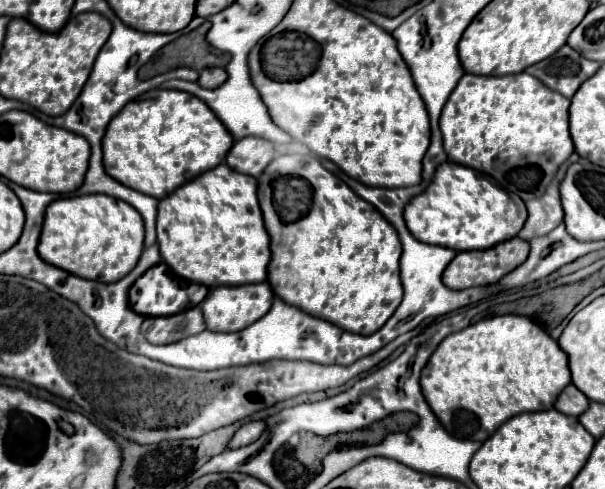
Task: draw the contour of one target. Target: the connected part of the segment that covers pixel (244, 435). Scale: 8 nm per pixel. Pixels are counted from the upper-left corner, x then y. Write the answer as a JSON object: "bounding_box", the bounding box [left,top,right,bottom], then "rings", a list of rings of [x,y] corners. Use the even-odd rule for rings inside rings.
{"bounding_box":[228,422,264,450],"rings":[[[248,422],[244,424],[236,434],[234,438],[228,442],[228,448],[234,450],[234,448],[240,448],[240,446],[246,446],[246,444],[252,444],[264,430],[264,422]]]}

